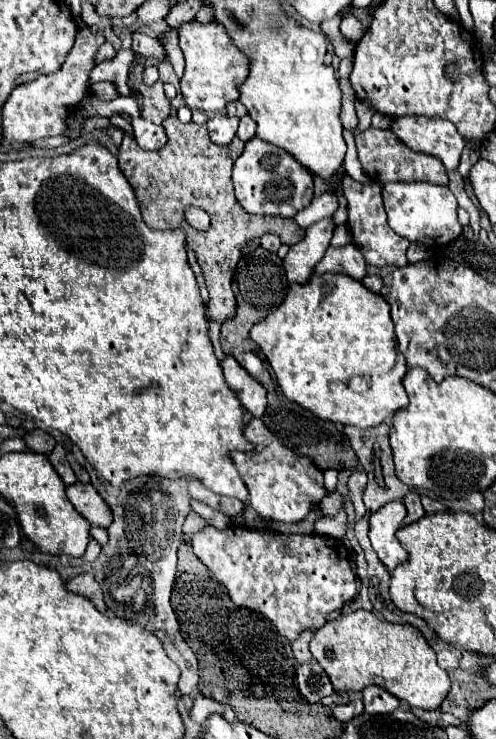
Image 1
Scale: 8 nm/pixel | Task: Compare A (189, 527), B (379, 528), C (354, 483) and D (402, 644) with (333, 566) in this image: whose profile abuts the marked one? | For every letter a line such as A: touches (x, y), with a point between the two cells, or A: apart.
A: touches (198, 531)
B: apart
C: apart
D: touches (320, 627)

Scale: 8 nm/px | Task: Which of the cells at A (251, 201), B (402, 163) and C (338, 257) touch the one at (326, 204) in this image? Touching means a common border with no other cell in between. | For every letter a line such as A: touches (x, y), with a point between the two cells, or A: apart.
A: touches (303, 208)
B: apart
C: apart

